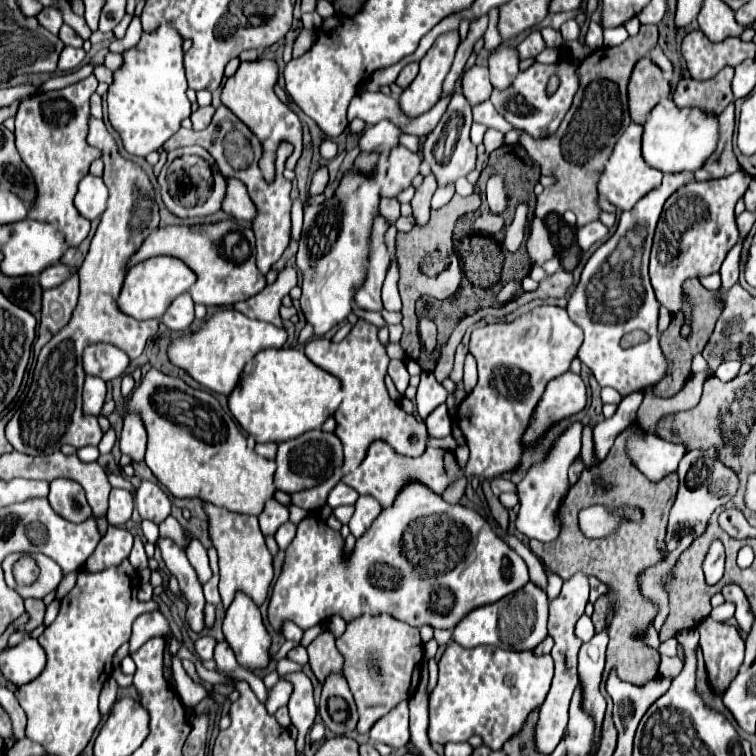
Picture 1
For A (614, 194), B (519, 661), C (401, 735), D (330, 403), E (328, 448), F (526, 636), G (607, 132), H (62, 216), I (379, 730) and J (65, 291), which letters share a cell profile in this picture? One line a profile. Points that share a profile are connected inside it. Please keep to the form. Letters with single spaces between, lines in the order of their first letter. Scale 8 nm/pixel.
A
B
C I
D
E
F
G
H
J

